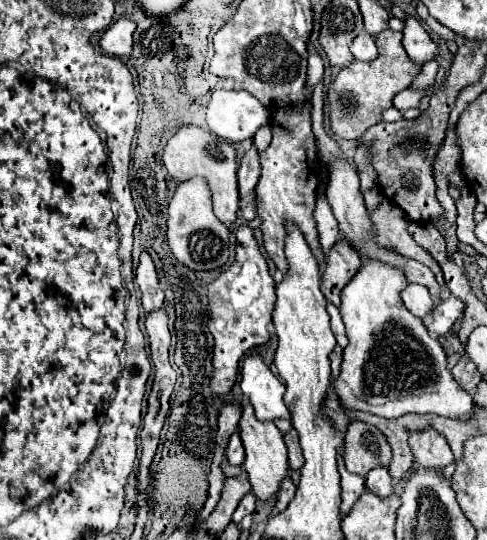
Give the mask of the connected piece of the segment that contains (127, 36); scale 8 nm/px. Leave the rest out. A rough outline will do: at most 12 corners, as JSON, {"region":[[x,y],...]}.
{"region":[[119,18],[101,34],[111,56],[129,58],[135,22]]}

